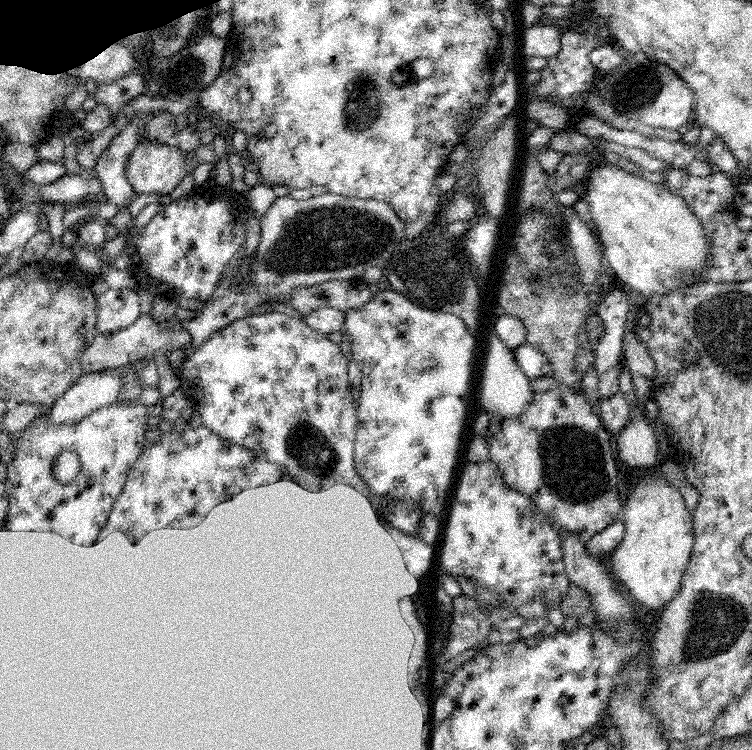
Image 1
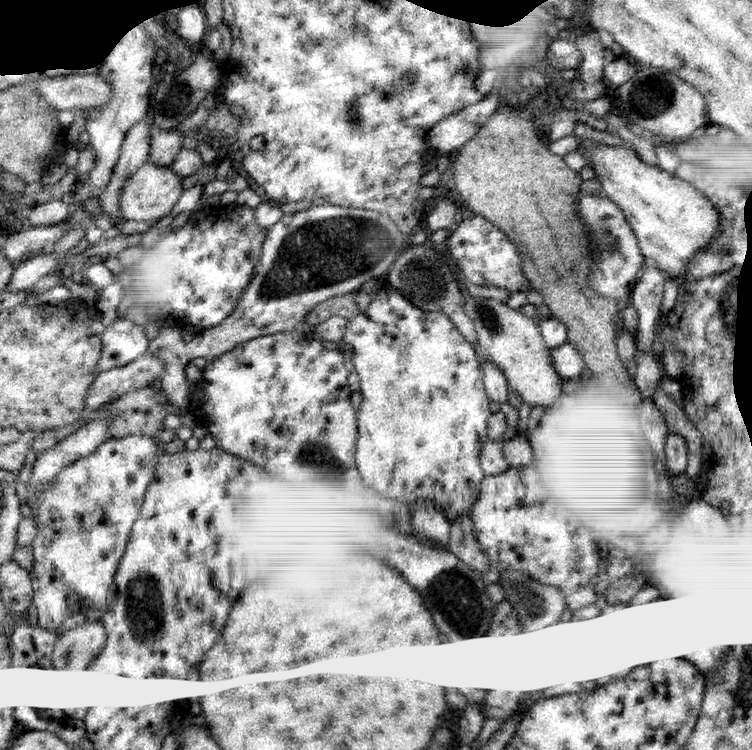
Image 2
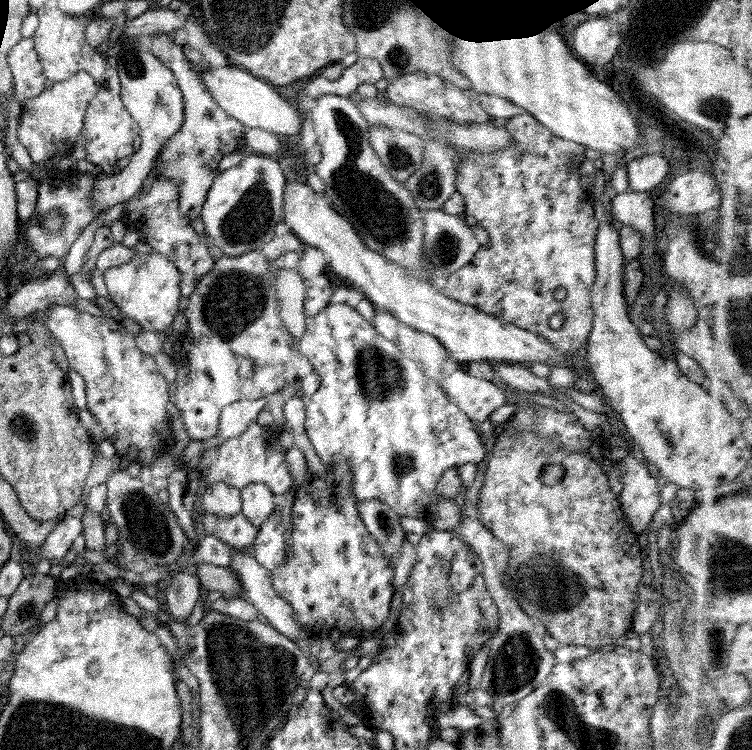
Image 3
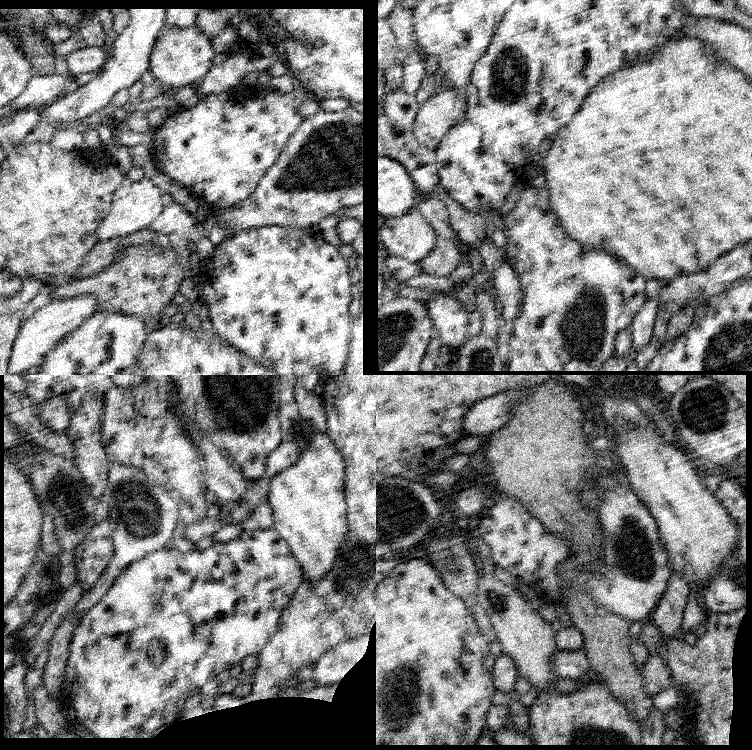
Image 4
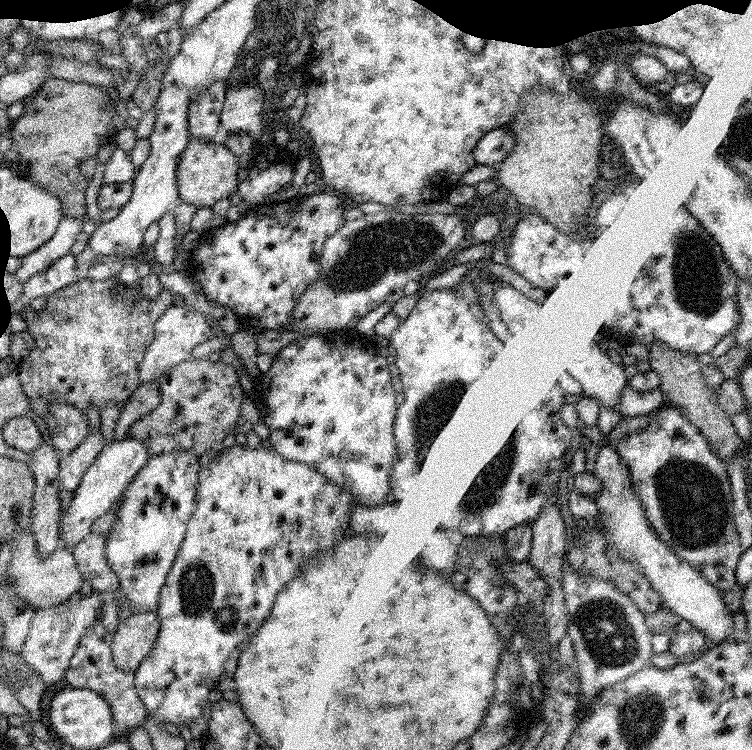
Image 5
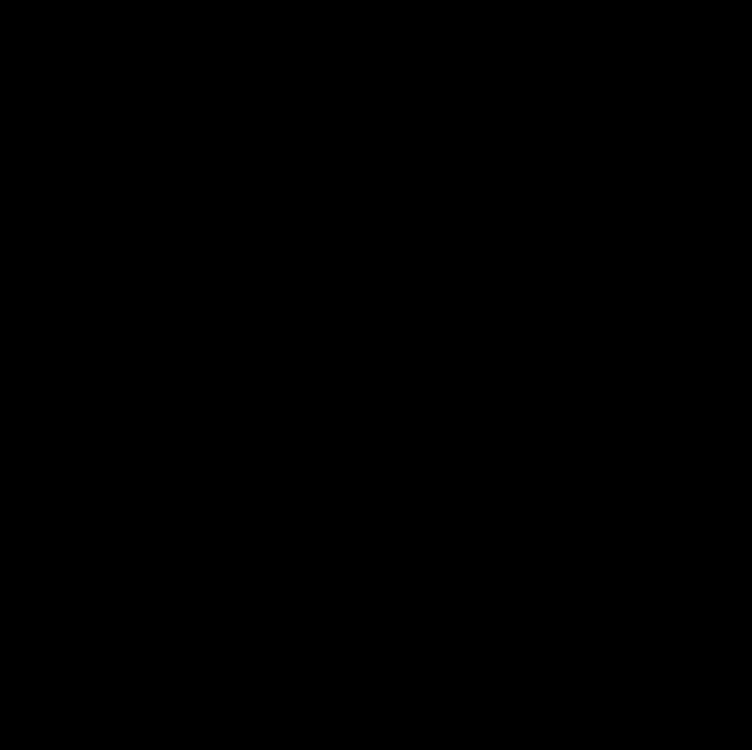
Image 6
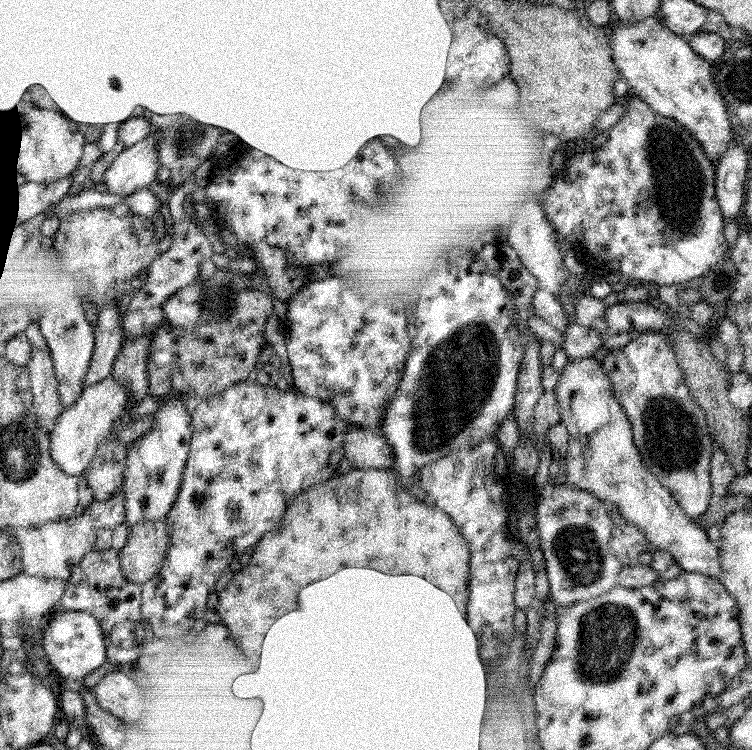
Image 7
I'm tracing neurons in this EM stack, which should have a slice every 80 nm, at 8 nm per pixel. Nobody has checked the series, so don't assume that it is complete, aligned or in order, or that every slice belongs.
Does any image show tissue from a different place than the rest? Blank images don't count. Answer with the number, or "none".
3

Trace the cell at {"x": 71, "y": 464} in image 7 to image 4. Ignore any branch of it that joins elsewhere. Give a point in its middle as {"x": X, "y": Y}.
{"x": 42, "y": 331}

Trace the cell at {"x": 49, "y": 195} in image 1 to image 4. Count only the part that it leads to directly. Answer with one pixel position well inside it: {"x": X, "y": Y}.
{"x": 43, "y": 91}

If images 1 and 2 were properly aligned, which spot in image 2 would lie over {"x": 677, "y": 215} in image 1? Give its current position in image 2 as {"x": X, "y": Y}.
{"x": 700, "y": 205}

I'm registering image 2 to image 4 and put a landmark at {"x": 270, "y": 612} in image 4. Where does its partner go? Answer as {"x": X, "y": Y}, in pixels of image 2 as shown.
{"x": 681, "y": 736}

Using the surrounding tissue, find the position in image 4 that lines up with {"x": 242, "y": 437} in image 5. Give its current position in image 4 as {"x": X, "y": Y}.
{"x": 184, "y": 317}

